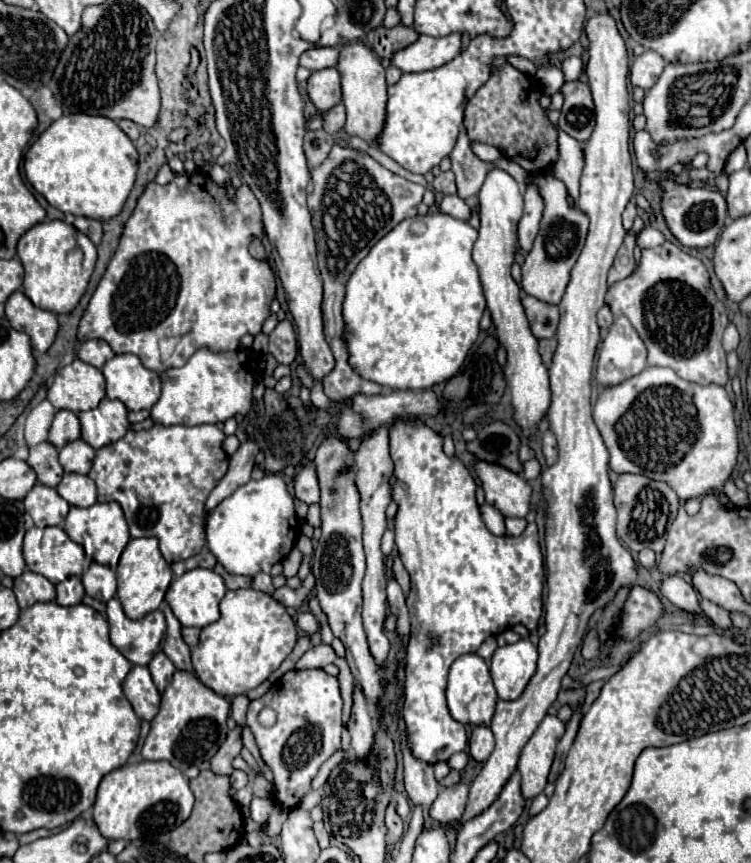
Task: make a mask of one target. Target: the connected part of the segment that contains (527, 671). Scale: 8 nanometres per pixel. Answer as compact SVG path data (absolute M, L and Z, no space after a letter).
M521 639L513 645L497 647L491 657L491 677L499 699L513 701L521 697L529 679L535 675L537 647L529 639Z

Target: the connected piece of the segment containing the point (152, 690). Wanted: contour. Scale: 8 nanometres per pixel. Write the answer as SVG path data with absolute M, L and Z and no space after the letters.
M135 665L131 669L131 673L127 675L127 679L123 683L123 693L125 693L127 701L131 703L133 711L141 719L151 721L157 715L159 703L161 703L161 695L157 691L147 667Z

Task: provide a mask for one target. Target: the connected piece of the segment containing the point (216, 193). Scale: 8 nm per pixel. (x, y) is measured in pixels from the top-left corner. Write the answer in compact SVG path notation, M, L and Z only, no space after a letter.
M197 169L193 173L175 173L173 175L173 181L167 183L165 187L161 187L159 183L151 181L143 195L139 197L129 221L125 223L125 229L123 229L123 235L119 239L119 247L115 251L115 255L111 257L107 269L105 269L105 275L101 277L83 317L81 317L81 323L79 323L79 333L77 333L77 339L79 341L89 341L89 339L103 339L111 345L111 349L115 353L133 353L141 359L141 363L151 369L151 371L157 371L157 373L163 373L171 367L181 367L187 363L187 359L201 347L209 347L211 351L235 351L239 349L239 341L243 335L251 333L251 335L259 335L261 333L261 327L263 327L263 321L271 315L271 303L275 301L275 273L273 269L269 267L267 261L263 259L255 259L251 253L249 253L249 245L251 241L257 237L257 239L263 239L263 223L261 223L261 207L257 203L257 197L253 195L253 191L243 183L241 187L237 187L237 195L231 199L227 195L227 189L233 187L231 183L229 185L217 185L211 175L203 169Z

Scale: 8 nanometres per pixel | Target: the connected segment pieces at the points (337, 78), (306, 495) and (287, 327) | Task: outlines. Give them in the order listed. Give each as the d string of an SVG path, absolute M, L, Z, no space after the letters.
M321 69L311 73L307 81L307 93L313 105L325 113L337 103L341 103L341 75L337 69Z
M307 465L295 477L295 493L297 493L297 499L305 501L307 505L319 503L319 485L317 485L317 475L313 465Z
M289 321L277 323L277 327L269 335L269 353L277 359L277 363L291 365L297 357L297 339L293 325Z

